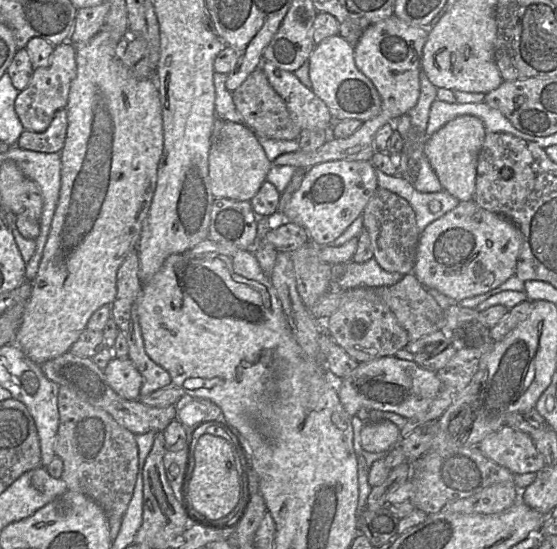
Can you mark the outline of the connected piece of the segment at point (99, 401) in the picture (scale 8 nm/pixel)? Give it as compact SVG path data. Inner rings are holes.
M70 351L40 365L44 375L59 386L73 390L79 398L92 406L109 413L121 426L135 435L147 432L163 432L175 419L175 405L164 408L147 406L138 400L127 400L119 396L107 383L104 371L91 358L81 358Z

